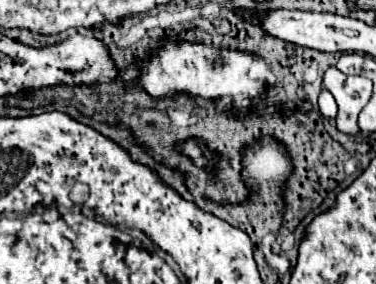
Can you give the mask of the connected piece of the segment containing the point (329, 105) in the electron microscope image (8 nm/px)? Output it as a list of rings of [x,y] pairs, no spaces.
[[[321,93],[319,95],[319,109],[329,119],[337,117],[337,103],[335,103],[335,99],[333,99],[331,93]]]

